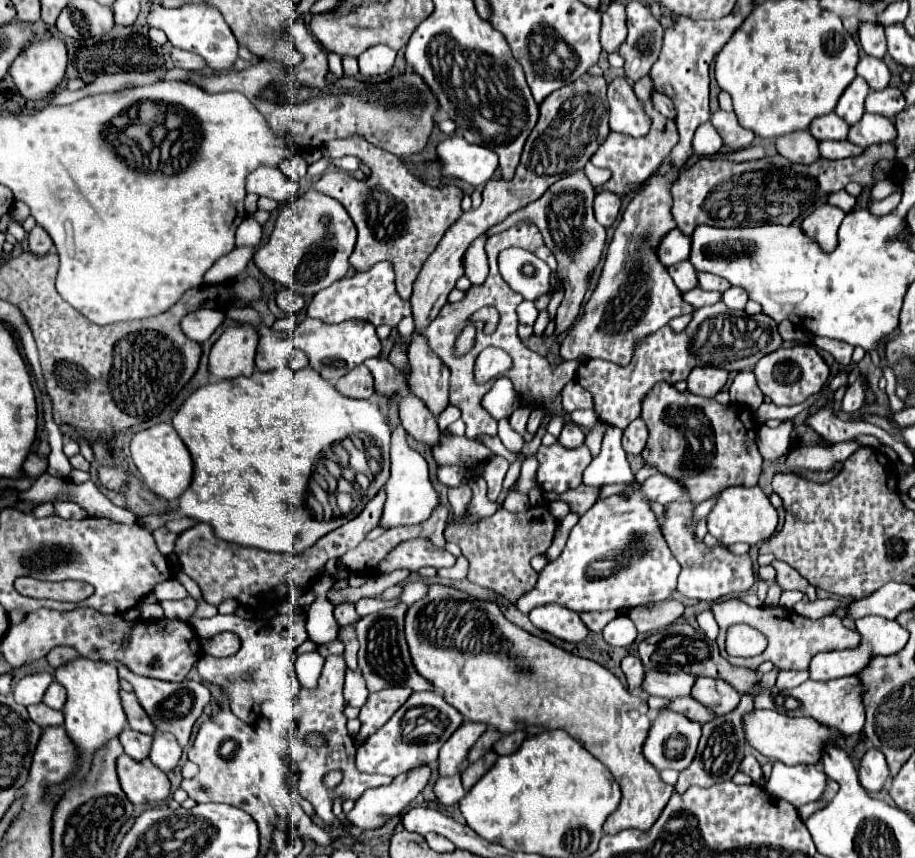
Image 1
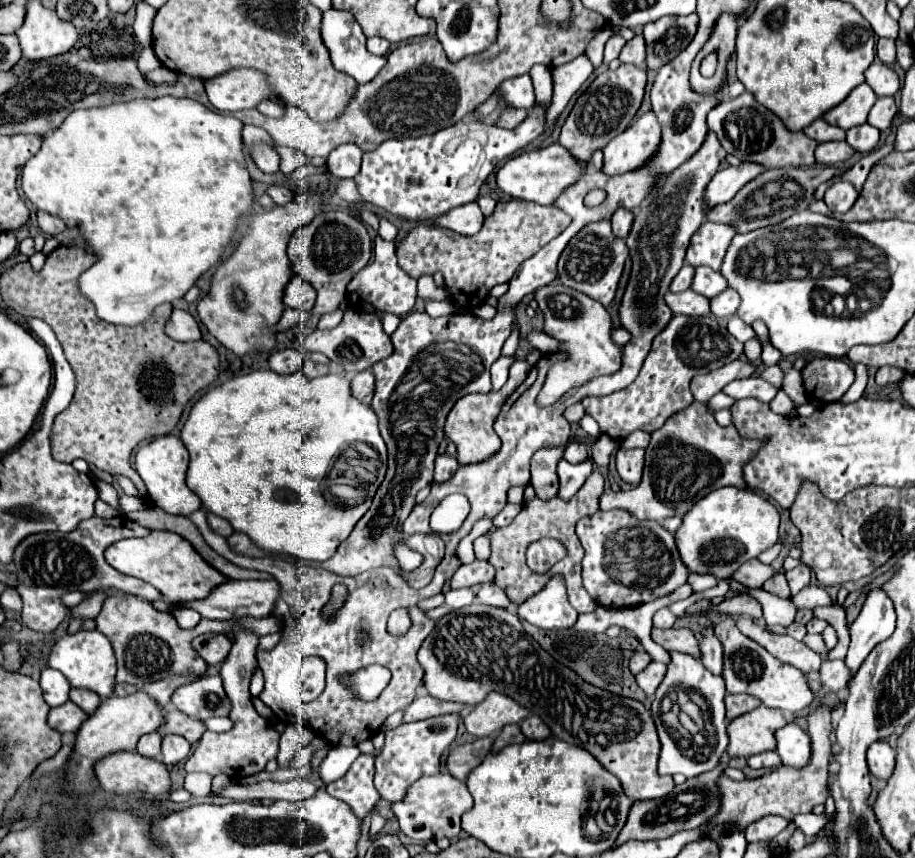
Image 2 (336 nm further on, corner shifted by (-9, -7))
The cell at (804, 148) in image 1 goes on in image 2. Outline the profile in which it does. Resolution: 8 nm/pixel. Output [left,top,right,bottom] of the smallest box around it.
[705,163,765,207]

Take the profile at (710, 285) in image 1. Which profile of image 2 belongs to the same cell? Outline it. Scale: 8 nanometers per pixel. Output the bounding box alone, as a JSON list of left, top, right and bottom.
[691,267,727,299]

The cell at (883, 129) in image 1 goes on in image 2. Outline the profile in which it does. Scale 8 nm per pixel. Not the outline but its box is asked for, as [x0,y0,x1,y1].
[847,123,881,153]

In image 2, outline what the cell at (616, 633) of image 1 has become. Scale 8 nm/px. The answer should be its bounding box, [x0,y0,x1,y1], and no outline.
[653,607,677,629]

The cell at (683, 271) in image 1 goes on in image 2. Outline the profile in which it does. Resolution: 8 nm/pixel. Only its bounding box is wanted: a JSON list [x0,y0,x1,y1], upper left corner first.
[671,263,693,293]

